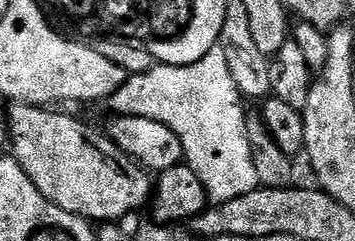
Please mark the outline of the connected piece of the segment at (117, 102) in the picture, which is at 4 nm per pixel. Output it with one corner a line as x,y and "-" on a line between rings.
221,45
213,47
200,61
183,67
154,65
150,71
142,74
131,74
126,84
110,96
108,106
114,110
115,116
131,115
148,121
156,121
164,125
176,137
180,137
185,166
191,167
200,177
206,190
207,200
211,204
236,201
236,197
244,197
244,193
257,191
259,183
256,168
252,161
252,149
249,148
246,132
247,109
242,108
244,96
238,92
236,81
232,81
232,72
228,69
228,60
224,57

